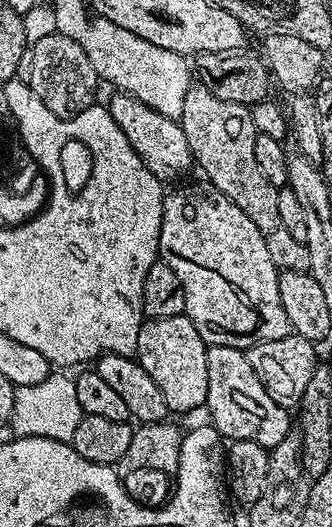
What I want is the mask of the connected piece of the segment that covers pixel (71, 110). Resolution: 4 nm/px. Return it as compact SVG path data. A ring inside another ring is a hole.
M52 34L32 45L30 52L33 64L28 86L38 97L38 101L42 101L46 109L50 109L50 113L54 113L60 119L68 119L71 115L82 113L97 102L98 78L94 66L90 65L85 50L78 45L78 42L66 36Z

